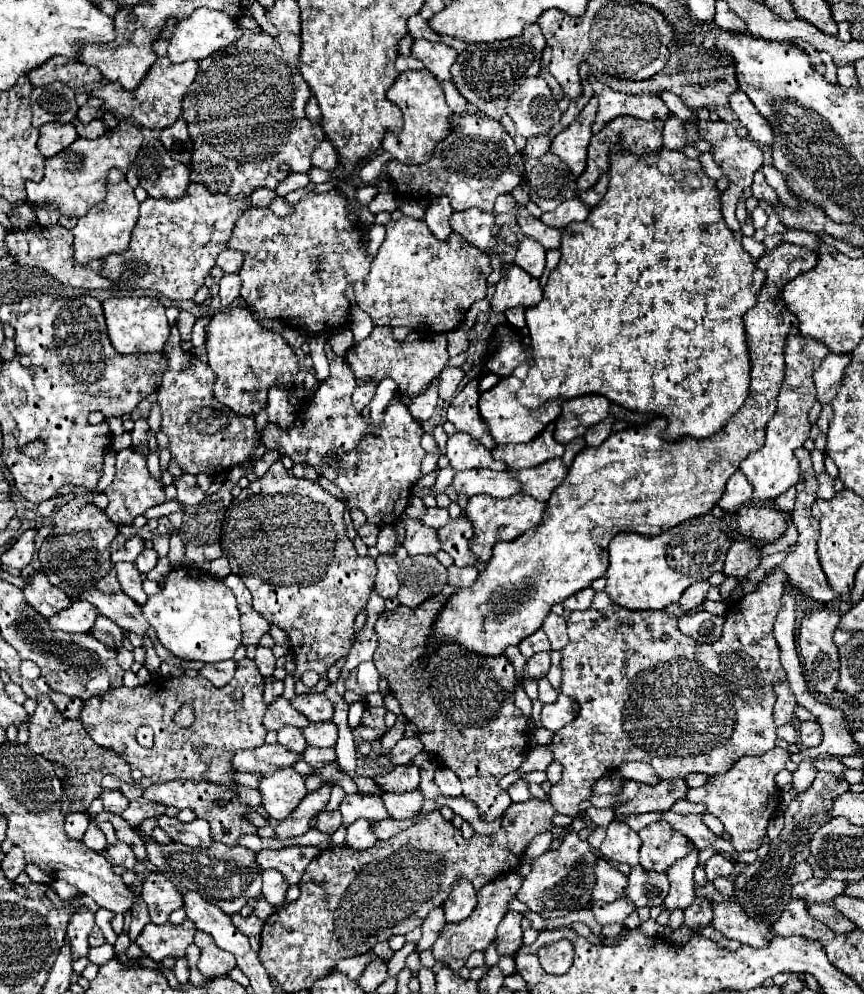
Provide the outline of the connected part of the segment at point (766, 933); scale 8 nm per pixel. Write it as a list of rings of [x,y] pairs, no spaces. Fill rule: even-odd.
[[[714,903],[712,925],[728,939],[736,939],[752,947],[770,945],[772,925],[766,925],[766,921],[754,921],[738,903]]]

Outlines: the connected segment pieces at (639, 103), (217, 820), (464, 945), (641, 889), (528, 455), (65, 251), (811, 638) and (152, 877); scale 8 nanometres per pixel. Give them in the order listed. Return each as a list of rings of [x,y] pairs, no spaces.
[[[590,79],[594,97],[598,99],[598,113],[592,125],[592,131],[598,133],[610,119],[618,115],[632,115],[644,121],[654,121],[654,119],[666,119],[670,113],[668,107],[662,103],[658,95],[624,95],[608,85],[602,85],[596,79]]]
[[[170,781],[170,783],[162,783],[162,785],[152,785],[148,789],[144,789],[142,793],[148,801],[158,801],[162,805],[172,805],[176,809],[192,809],[196,813],[196,817],[206,819],[210,823],[214,841],[226,843],[230,847],[238,845],[238,839],[242,835],[248,833],[256,833],[256,827],[250,825],[244,819],[246,807],[258,807],[260,805],[260,791],[246,787],[246,785],[234,785],[234,787],[226,787],[226,785],[214,785],[208,781]]]
[[[518,873],[502,875],[502,877],[494,879],[494,881],[490,881],[488,885],[484,885],[478,891],[478,905],[476,905],[474,913],[466,921],[460,921],[460,923],[454,923],[454,925],[448,923],[440,931],[440,935],[438,935],[438,939],[436,939],[434,947],[432,947],[434,959],[444,961],[450,969],[458,971],[466,963],[470,953],[488,949],[496,939],[496,929],[498,929],[502,917],[508,913],[508,903],[516,899],[516,893],[518,893],[520,885],[522,885],[522,875],[518,875]]]
[[[640,865],[632,867],[632,873],[628,877],[626,897],[634,901],[636,907],[662,905],[666,893],[668,893],[668,879],[664,873],[646,871]]]
[[[546,427],[538,437],[534,437],[528,443],[496,445],[492,449],[492,457],[504,461],[514,471],[538,467],[550,459],[562,457],[562,453],[564,453],[564,447],[562,447],[562,443],[554,441],[552,427]]]
[[[36,225],[28,233],[8,233],[6,247],[18,265],[40,267],[40,269],[52,273],[64,285],[84,287],[84,289],[114,289],[116,287],[114,281],[110,281],[108,277],[100,277],[102,261],[92,261],[88,265],[82,265],[74,259],[73,240],[72,232],[62,229],[60,225],[54,225],[52,229],[44,229],[44,227]]]
[[[814,609],[814,611],[808,611],[806,617],[802,619],[802,625],[800,625],[800,633],[798,633],[798,649],[800,649],[800,663],[802,663],[802,671],[804,671],[804,677],[808,681],[808,687],[810,691],[816,691],[820,695],[826,695],[830,697],[836,689],[836,681],[838,681],[838,647],[834,645],[832,641],[832,635],[834,635],[834,629],[840,621],[840,615],[836,611],[830,611],[830,609]]]
[[[148,873],[142,881],[142,899],[148,903],[152,923],[166,923],[170,913],[182,907],[180,891],[160,873]]]

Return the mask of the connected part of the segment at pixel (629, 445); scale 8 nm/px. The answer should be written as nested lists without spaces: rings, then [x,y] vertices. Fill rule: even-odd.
[[[782,243],[758,259],[758,268],[766,272],[766,281],[758,293],[758,305],[754,309],[748,309],[744,317],[746,343],[750,351],[750,387],[748,397],[738,413],[734,413],[732,419],[708,439],[694,439],[686,435],[676,441],[666,441],[662,435],[668,421],[666,417],[658,415],[648,421],[648,425],[614,431],[600,447],[584,447],[570,465],[566,479],[550,495],[538,527],[516,537],[514,541],[500,541],[498,545],[494,545],[492,559],[486,561],[484,569],[478,573],[478,579],[470,587],[462,587],[448,597],[446,605],[434,619],[430,643],[426,647],[428,653],[436,651],[442,645],[460,645],[486,657],[504,655],[508,645],[518,645],[524,637],[542,627],[542,621],[546,619],[554,603],[562,603],[576,591],[590,587],[594,579],[606,573],[608,543],[618,531],[658,535],[686,519],[708,513],[720,501],[724,485],[728,477],[738,471],[740,461],[764,445],[766,423],[776,413],[776,397],[784,377],[784,341],[798,327],[796,317],[782,305],[780,291],[790,279],[812,269],[814,263],[814,251],[790,243]]]

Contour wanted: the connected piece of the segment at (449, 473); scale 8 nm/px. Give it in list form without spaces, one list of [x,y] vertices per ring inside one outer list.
[[[446,467],[446,469],[440,469],[438,471],[438,479],[436,479],[436,483],[434,483],[434,487],[430,489],[430,493],[436,497],[436,495],[440,495],[450,483],[452,483],[452,477],[454,477],[454,469],[452,467]]]

